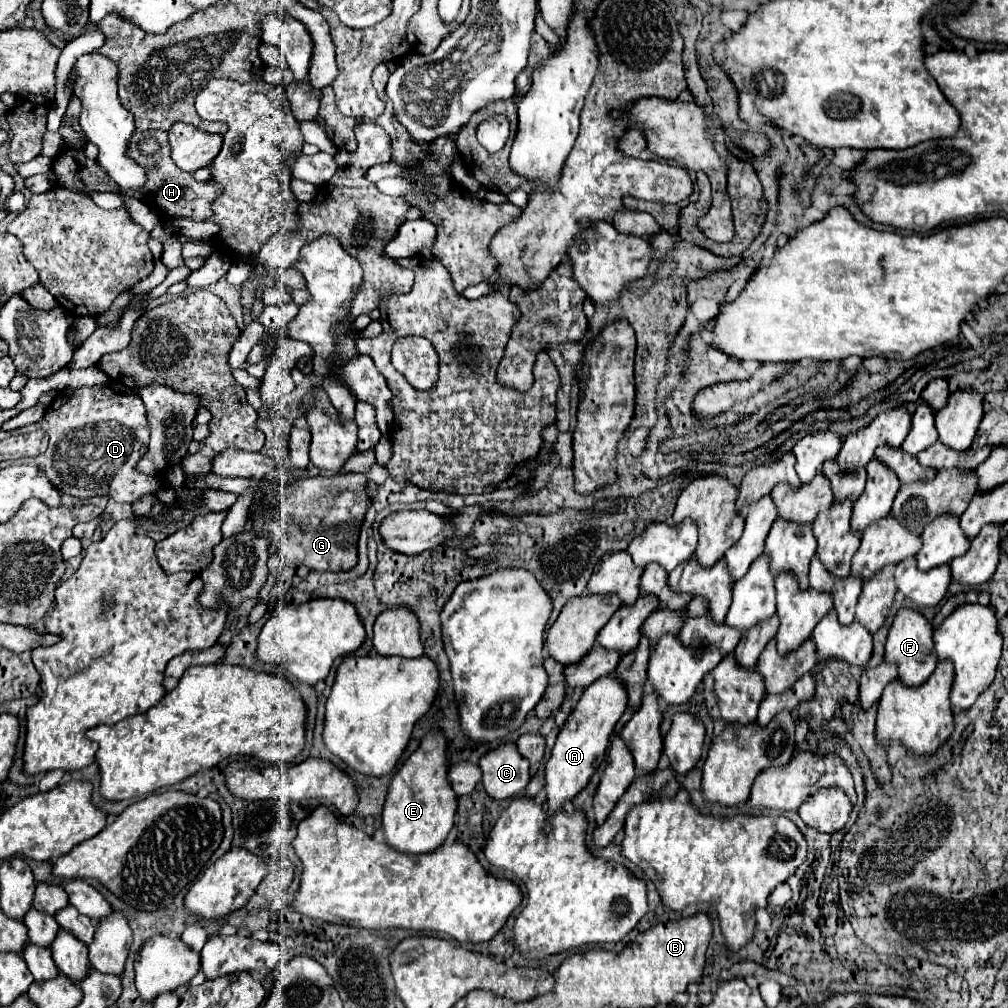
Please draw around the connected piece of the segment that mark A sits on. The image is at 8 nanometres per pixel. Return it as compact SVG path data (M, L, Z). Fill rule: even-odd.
M611 674L607 680L595 680L587 692L583 692L577 708L569 714L553 746L551 758L545 764L545 790L547 790L547 816L557 814L567 800L573 800L595 774L597 766L605 758L609 736L627 708L627 692L619 688L619 680Z

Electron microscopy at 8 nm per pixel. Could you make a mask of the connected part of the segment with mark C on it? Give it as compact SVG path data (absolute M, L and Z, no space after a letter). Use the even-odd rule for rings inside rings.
M505 742L487 752L479 766L483 770L483 788L493 800L513 798L529 784L529 764L519 756L515 742Z

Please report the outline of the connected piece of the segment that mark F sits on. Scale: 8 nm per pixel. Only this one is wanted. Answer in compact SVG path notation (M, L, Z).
M899 610L893 620L893 626L889 628L883 660L887 664L895 664L899 668L899 680L909 688L917 688L919 684L925 684L937 666L931 634L933 634L931 624L925 620L923 614L919 614L915 610Z

